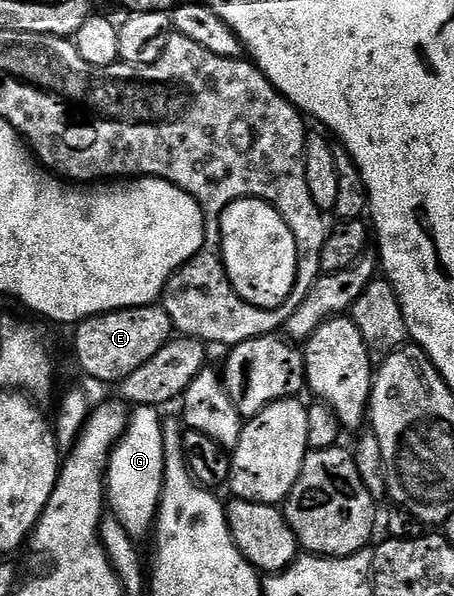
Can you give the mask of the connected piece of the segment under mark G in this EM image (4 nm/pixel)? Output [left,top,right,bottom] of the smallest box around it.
[105,405,165,539]

